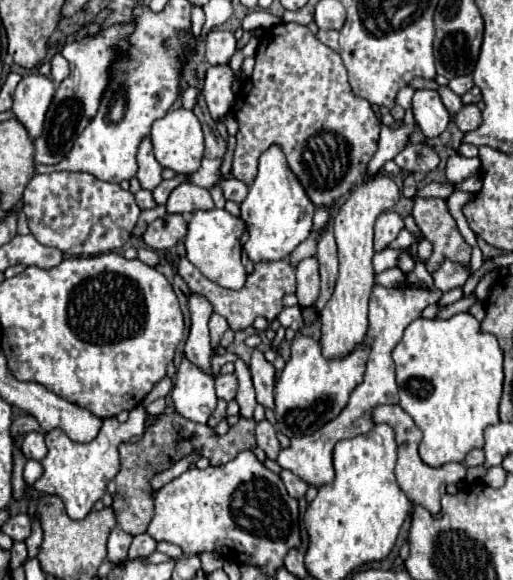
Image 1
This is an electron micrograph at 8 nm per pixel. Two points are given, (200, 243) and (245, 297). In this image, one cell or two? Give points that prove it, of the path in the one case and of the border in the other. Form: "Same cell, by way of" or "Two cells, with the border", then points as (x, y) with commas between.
Two cells, with the border (183, 241), (186, 245), (188, 260), (208, 280), (214, 282), (215, 285), (229, 288), (230, 290), (240, 290), (240, 288), (244, 287), (247, 276)

